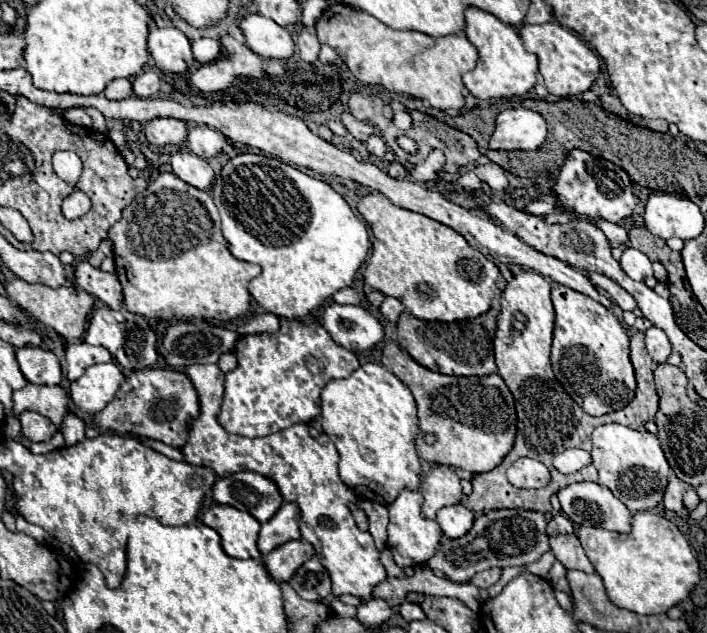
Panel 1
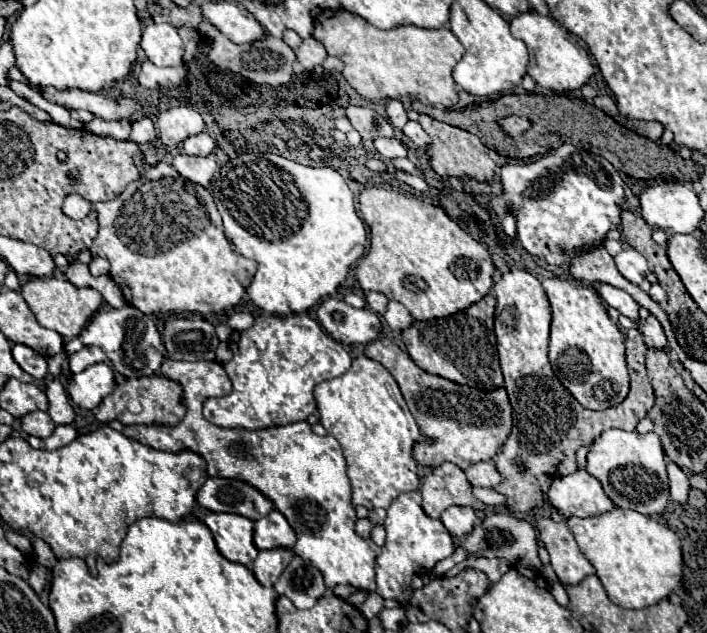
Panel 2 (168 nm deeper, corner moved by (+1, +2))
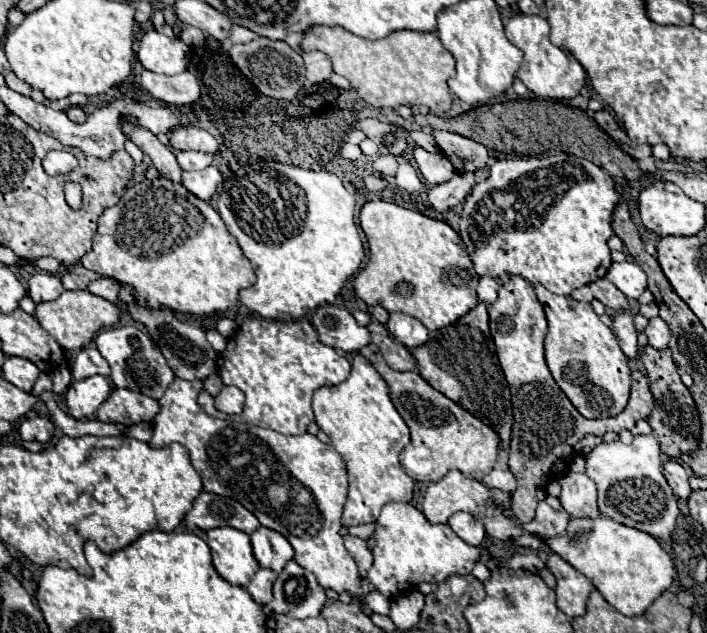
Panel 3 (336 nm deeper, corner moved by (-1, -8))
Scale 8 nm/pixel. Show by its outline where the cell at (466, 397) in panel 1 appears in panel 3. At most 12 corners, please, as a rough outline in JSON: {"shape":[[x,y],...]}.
{"shape":[[415,370],[387,380],[411,440],[399,460],[417,482],[457,468],[481,480],[501,448],[497,430],[431,388]]}

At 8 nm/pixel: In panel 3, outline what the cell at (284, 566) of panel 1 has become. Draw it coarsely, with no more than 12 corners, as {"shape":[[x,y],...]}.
{"shape":[[261,568],[247,592],[259,604],[273,600],[277,572]]}

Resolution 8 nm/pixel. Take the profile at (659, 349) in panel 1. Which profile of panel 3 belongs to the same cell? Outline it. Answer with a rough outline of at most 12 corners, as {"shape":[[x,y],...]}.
{"shape":[[651,318],[645,336],[649,346],[663,350],[669,344],[669,326]]}

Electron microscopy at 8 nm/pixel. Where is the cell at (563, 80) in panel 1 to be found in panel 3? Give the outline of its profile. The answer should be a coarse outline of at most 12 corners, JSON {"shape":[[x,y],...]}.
{"shape":[[517,14],[505,26],[523,52],[517,76],[533,94],[571,100],[587,72],[551,44],[543,16]]}

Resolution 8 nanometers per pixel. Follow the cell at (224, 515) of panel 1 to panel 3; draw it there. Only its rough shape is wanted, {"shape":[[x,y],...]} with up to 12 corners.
{"shape":[[207,530],[219,576],[245,588],[261,568],[249,534]]}

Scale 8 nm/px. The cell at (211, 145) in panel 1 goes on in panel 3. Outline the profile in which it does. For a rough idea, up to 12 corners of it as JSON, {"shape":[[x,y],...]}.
{"shape":[[175,152],[183,170],[203,170],[213,162],[207,152]]}

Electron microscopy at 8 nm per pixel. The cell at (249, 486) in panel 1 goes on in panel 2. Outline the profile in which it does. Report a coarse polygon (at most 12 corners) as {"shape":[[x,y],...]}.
{"shape":[[207,478],[195,500],[253,522],[273,510],[241,480]]}

